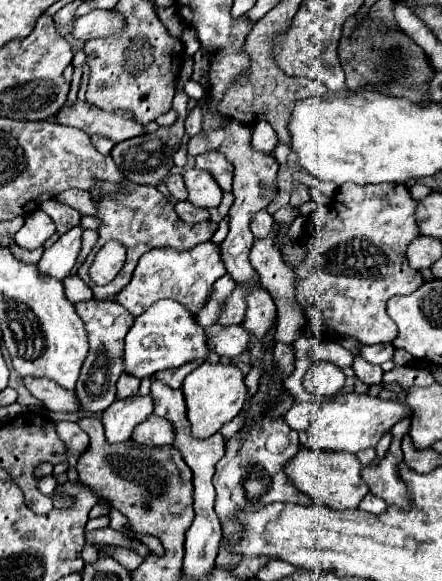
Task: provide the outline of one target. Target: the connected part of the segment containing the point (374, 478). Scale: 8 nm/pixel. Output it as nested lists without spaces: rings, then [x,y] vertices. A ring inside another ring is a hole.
[[[409,418],[399,420],[393,426],[393,442],[387,456],[377,464],[367,464],[361,472],[375,496],[383,498],[387,504],[403,504],[405,508],[409,506],[409,496],[405,492],[405,482],[397,476],[397,464],[401,462],[401,436],[409,432],[409,424]]]

